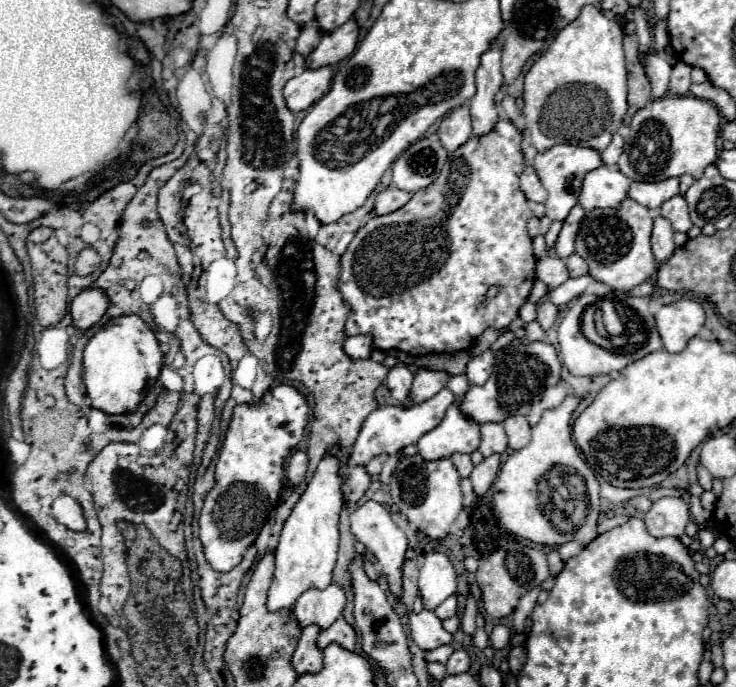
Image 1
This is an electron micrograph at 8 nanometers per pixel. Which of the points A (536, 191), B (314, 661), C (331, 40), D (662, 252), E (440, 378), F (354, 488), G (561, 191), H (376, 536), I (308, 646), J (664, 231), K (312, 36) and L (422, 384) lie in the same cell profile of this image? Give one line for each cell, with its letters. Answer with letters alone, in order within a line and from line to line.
A
B I
C
D J
E L
F
G
H
K

